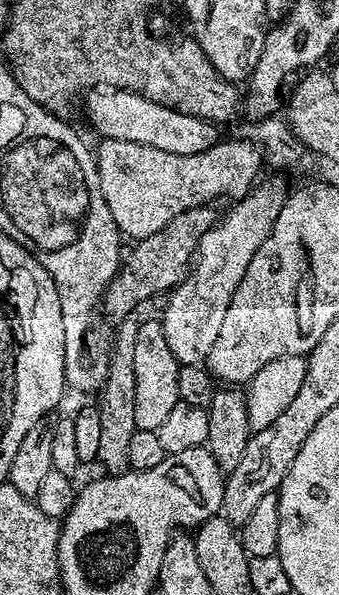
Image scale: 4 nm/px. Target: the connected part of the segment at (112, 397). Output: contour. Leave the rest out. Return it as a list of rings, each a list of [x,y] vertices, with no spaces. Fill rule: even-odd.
[[[125,320],[117,326],[117,339],[113,342],[113,355],[109,358],[109,371],[105,374],[105,387],[101,390],[99,405],[99,452],[97,462],[105,465],[110,475],[126,473],[130,469],[131,436],[135,436],[135,336],[138,323]]]

